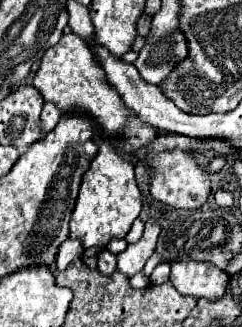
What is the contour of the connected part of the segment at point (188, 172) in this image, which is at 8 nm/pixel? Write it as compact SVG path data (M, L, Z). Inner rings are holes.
M166 151L166 153L156 153L144 157L148 165L152 167L152 177L150 177L150 193L154 199L176 207L176 209L196 209L200 207L208 195L210 195L210 175L200 169L200 165L194 161L192 153L188 151Z

